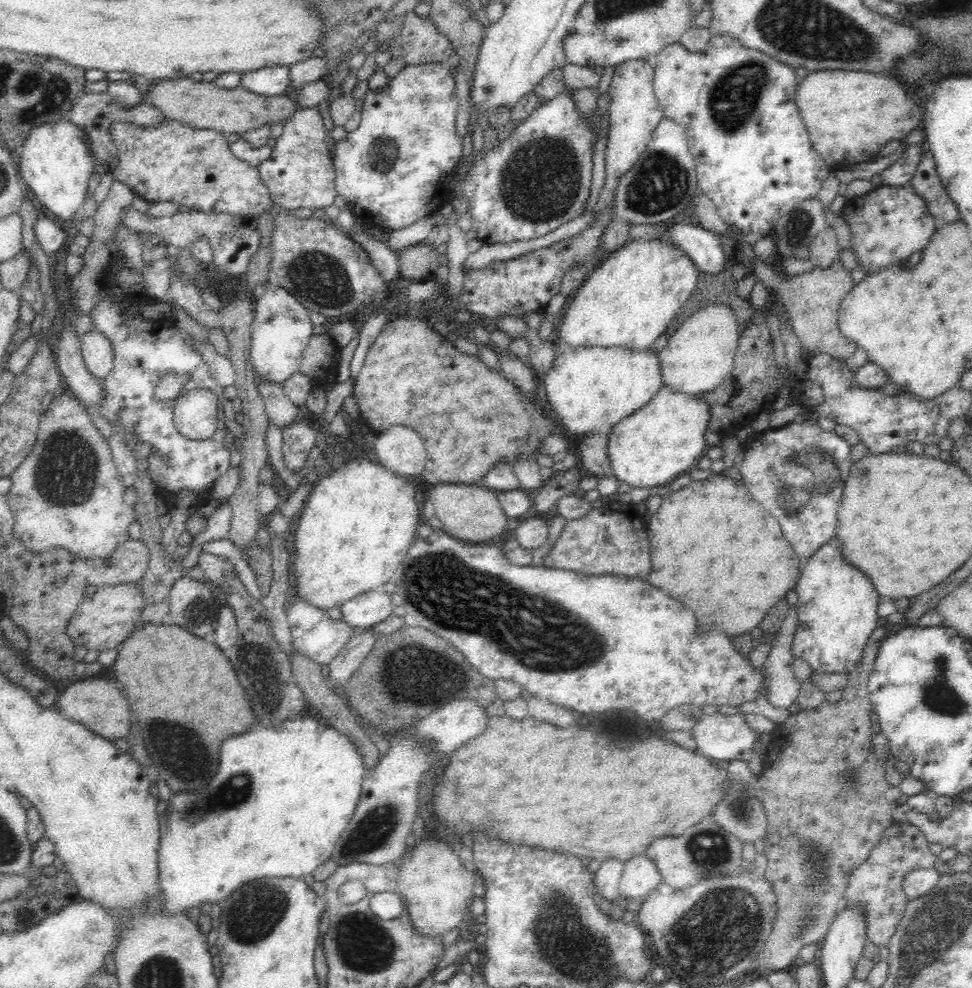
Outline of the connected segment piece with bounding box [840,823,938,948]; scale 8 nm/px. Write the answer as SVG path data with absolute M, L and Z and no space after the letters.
M908 823L890 825L868 858L855 866L848 876L840 910L862 909L868 943L888 948L910 902L902 887L906 874L922 868L934 868L937 859L938 856L930 851L930 843L918 827Z

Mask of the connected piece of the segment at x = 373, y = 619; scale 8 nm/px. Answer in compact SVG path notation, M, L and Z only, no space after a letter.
M369 590L364 594L344 601L339 608L343 620L351 626L369 628L392 616L396 606L392 604L391 594L385 590Z

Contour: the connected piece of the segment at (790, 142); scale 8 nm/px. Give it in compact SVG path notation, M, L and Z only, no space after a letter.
M729 34L712 35L710 40L708 40L708 44L706 44L701 52L688 52L679 42L667 46L661 51L652 60L655 64L653 89L655 90L658 102L662 105L664 116L685 128L688 146L695 160L699 190L716 205L720 218L742 236L751 232L772 234L772 230L774 230L781 216L788 214L798 203L818 196L822 184L824 184L830 172L832 172L832 169L820 156L820 153L817 153L814 147L810 145L808 131L806 131L804 121L802 121L798 107L796 107L794 92L796 92L798 81L796 81L796 75L794 75L794 68L786 63L768 57L765 52L744 46L737 38Z

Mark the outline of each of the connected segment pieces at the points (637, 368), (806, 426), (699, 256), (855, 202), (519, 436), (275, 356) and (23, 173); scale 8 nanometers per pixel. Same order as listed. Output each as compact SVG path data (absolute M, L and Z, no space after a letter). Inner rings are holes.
M578 347L556 351L550 370L540 376L548 395L548 402L556 412L560 424L570 434L580 438L587 434L596 434L603 428L612 429L623 418L644 408L662 387L659 357L649 351L632 351L626 347Z
M804 419L794 420L777 429L766 430L743 441L743 446L744 461L737 469L742 474L742 484L754 496L756 503L770 516L778 519L784 538L794 546L794 553L804 564L821 546L835 537L838 508L853 463L848 458L851 446L842 436L836 435L835 431L824 431Z
M676 223L658 239L682 249L699 272L719 274L726 267L727 258L717 234L704 227Z
M879 185L859 197L852 197L840 214L849 226L850 246L856 263L867 276L882 272L894 264L905 264L910 256L922 250L938 228L930 217L926 203L914 187Z
M412 314L401 316L389 324L369 347L359 376L353 384L353 394L358 404L359 417L375 434L388 430L396 424L406 424L416 430L426 446L428 462L420 474L420 479L432 486L440 483L475 484L492 468L494 462L502 458L516 460L518 454L527 457L536 452L540 440L554 430L552 418L544 416L539 402L531 400L519 388L514 387L505 375L492 371L480 358L464 355L454 345ZM402 372L400 380L382 380L386 376L396 376ZM416 396L424 396L424 402L416 402Z
M266 286L262 298L255 301L251 329L251 362L262 379L282 384L299 370L299 362L310 338L314 336L310 312L288 290Z
M70 121L41 124L29 131L30 134L23 142L21 157L17 159L19 178L22 180L22 185L37 208L42 206L48 212L54 214L60 222L72 220L76 211L83 205L87 195L88 180L90 180L94 170L94 156L92 156L88 146L88 137L80 127L72 125Z

